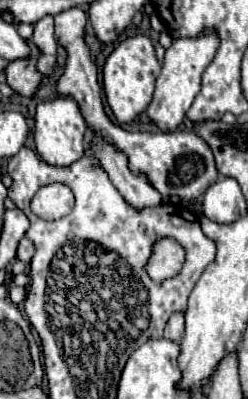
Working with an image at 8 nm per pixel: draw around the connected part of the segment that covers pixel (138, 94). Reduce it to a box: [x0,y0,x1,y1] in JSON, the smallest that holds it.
[103,35,161,123]

